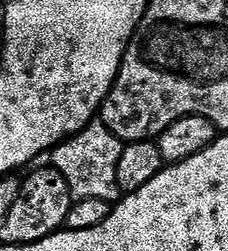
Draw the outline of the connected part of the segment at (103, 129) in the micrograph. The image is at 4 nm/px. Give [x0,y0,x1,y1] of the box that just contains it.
[50,121,123,204]

